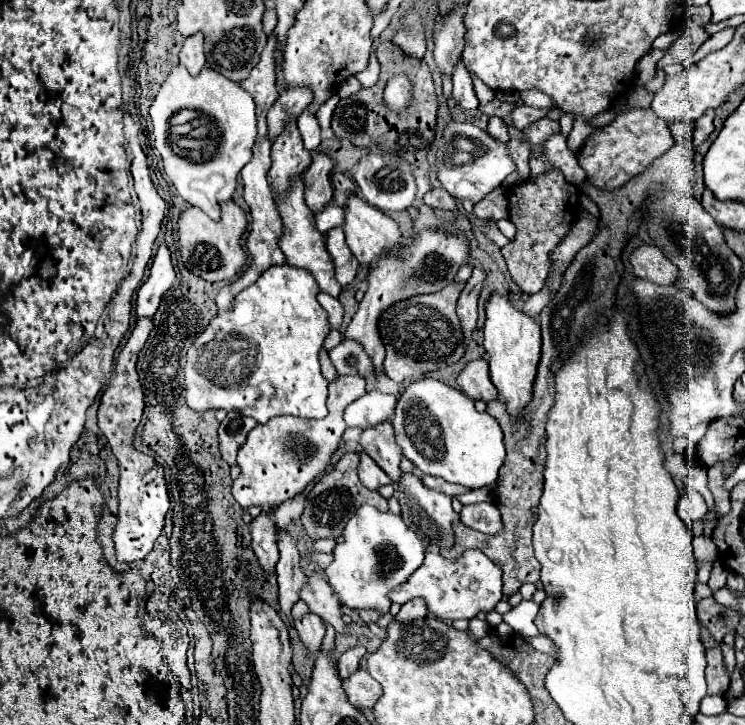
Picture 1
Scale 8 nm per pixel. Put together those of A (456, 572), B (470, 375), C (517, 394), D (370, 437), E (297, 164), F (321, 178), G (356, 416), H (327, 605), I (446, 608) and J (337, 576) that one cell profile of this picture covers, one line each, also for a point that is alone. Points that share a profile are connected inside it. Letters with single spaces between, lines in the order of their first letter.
A I
B
C
D
E
F
G
H
J

